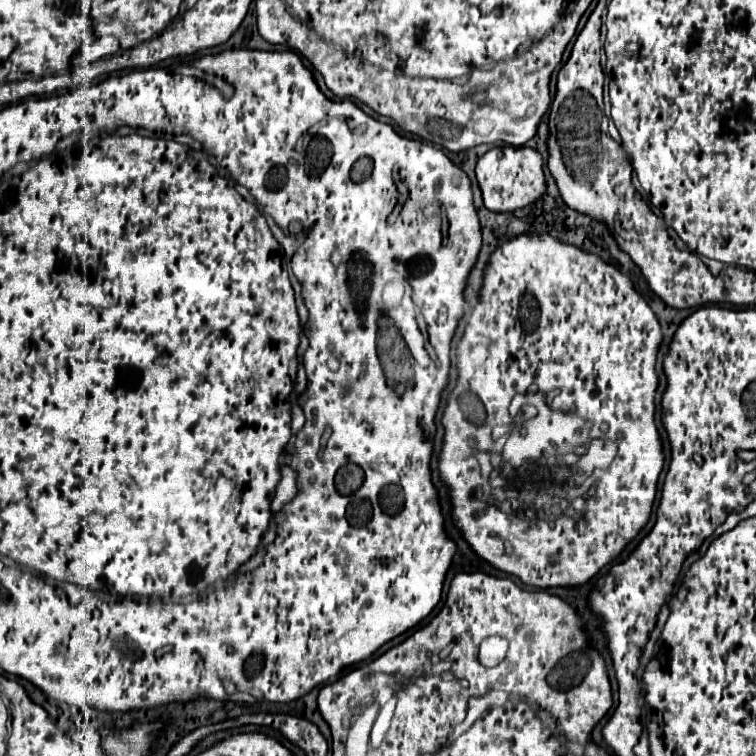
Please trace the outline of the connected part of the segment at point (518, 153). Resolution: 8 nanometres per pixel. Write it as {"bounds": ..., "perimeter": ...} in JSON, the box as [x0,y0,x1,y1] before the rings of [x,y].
{"bounds":[477,146,547,212],"perimeter":[[[497,146],[491,148],[477,162],[477,182],[483,192],[483,204],[487,210],[513,212],[531,206],[547,192],[547,182],[543,176],[543,156],[537,148],[529,146]]]}

